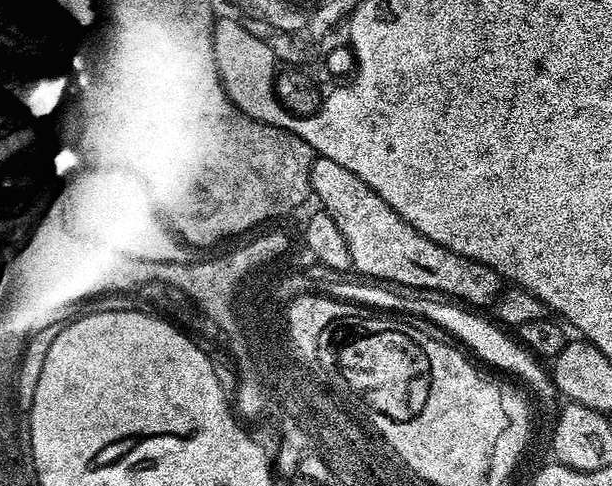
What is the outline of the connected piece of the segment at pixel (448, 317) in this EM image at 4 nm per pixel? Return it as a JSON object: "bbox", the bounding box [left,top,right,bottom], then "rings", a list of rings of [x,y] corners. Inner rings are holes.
{"bbox":[345,281,557,398],"rings":[[[351,281],[346,284],[345,291],[348,296],[352,295],[352,297],[356,299],[351,298],[356,304],[368,303],[369,306],[380,307],[383,311],[408,311],[411,315],[420,315],[421,318],[425,319],[425,321],[431,325],[433,325],[436,319],[439,319],[439,322],[434,325],[436,328],[442,329],[443,331],[447,330],[449,334],[456,335],[456,337],[460,339],[458,342],[462,344],[464,348],[472,347],[485,362],[492,363],[493,366],[500,367],[503,371],[512,371],[517,378],[524,379],[524,381],[535,390],[537,398],[556,398],[557,392],[555,390],[554,378],[552,378],[548,372],[546,375],[546,373],[539,368],[542,366],[540,366],[512,336],[511,340],[510,337],[507,336],[510,334],[508,334],[506,330],[500,329],[490,318],[488,318],[489,320],[482,319],[482,317],[479,316],[482,314],[476,313],[471,309],[464,309],[459,305],[452,305],[447,301],[439,301],[443,303],[437,304],[436,307],[431,307],[430,301],[427,300],[430,298],[419,297],[423,299],[410,299],[410,297],[407,296],[410,294],[400,293],[398,290],[388,289],[383,285],[371,286],[375,287],[366,287],[363,283],[352,283]],[[386,289],[391,291],[386,291]],[[398,293],[403,295],[398,295]],[[450,305],[455,307],[450,307]]]}

